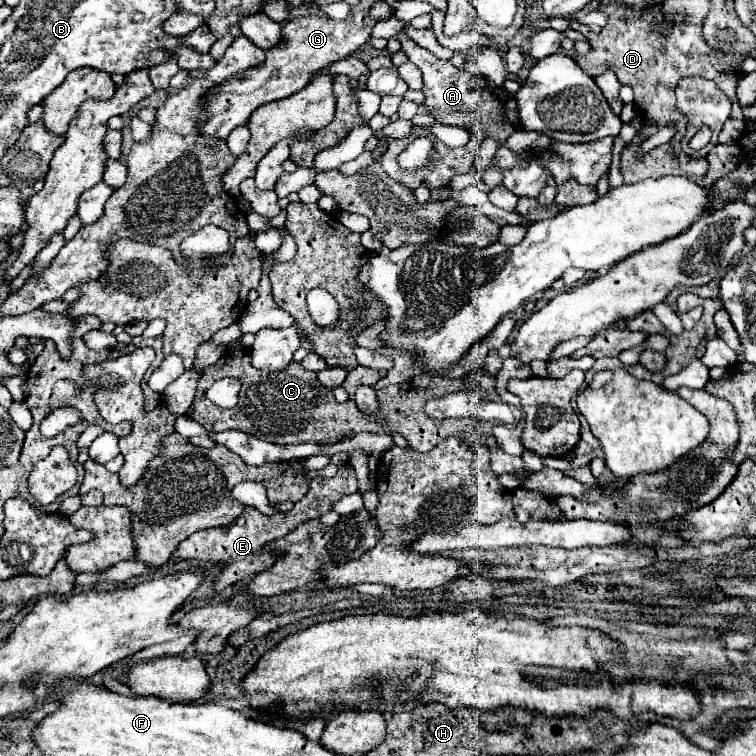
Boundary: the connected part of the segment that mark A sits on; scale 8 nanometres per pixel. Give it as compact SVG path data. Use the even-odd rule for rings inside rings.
M402 36L402 50L410 62L422 70L424 76L424 106L434 110L434 118L448 126L470 126L470 134L482 138L482 130L488 130L494 138L506 140L512 130L518 128L516 122L516 100L504 88L494 86L482 76L472 76L462 68L454 68L448 60L440 60L428 50L414 44L408 36ZM484 112L484 116L482 116Z

